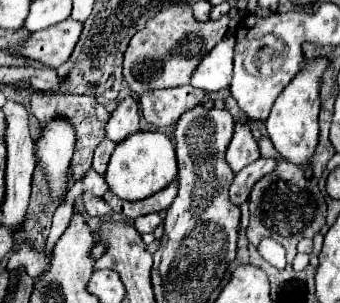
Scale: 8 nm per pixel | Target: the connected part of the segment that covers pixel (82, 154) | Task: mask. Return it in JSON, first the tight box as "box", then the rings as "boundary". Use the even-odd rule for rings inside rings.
{"box":[32,93,110,181],"boundary":[[[32,93],[32,113],[34,117],[40,121],[40,127],[46,127],[46,123],[50,123],[56,117],[62,117],[66,121],[72,123],[74,131],[76,131],[76,145],[74,145],[74,155],[70,161],[70,173],[74,181],[80,181],[92,165],[92,153],[96,149],[96,145],[104,139],[104,127],[110,119],[110,113],[98,103],[98,99],[92,95],[52,95],[52,93]]]}

